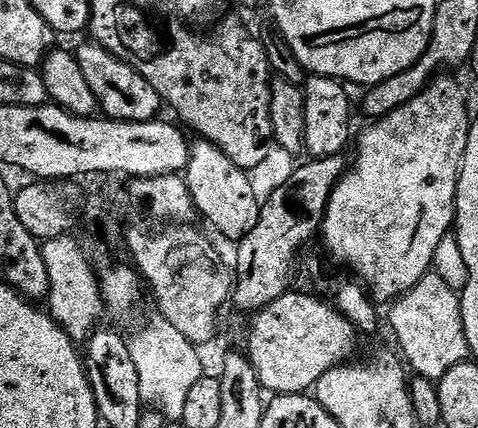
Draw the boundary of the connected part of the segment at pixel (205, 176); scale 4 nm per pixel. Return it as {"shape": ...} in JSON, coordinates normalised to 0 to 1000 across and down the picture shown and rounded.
{"shape":[[[410,327],[393,353],[389,423],[402,451],[402,479],[412,502],[429,509],[444,528],[454,528],[477,556],[500,561],[540,523],[546,456],[536,456],[536,435],[525,425],[521,400],[498,393],[481,364],[473,364],[446,332]]]}

